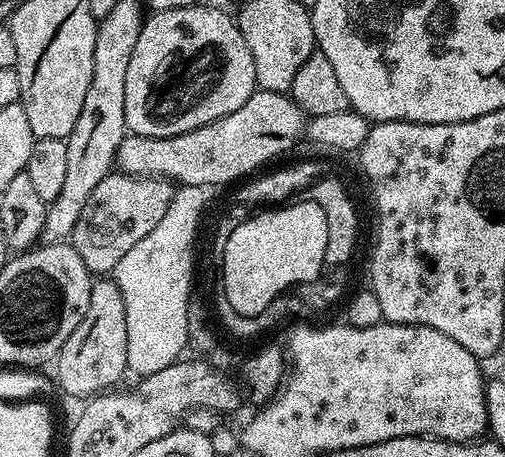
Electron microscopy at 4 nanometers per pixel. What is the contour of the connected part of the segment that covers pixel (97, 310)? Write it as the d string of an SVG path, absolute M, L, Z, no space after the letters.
M99 279L92 284L85 319L81 319L81 323L77 323L77 331L65 339L53 368L59 372L58 388L64 389L71 397L90 399L120 384L118 381L128 372L125 299L114 279Z

